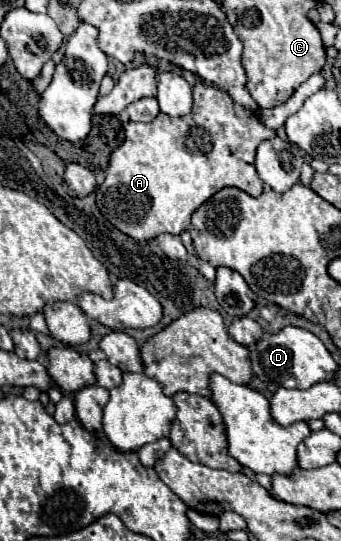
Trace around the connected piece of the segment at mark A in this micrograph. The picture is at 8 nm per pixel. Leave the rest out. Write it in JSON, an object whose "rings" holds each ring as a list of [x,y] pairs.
{"rings":[[[202,81],[194,85],[194,105],[188,115],[168,117],[160,113],[150,123],[128,121],[124,123],[124,133],[124,143],[110,155],[106,181],[96,189],[96,205],[116,229],[136,241],[150,241],[160,233],[180,235],[182,231],[188,231],[192,213],[224,187],[238,187],[252,197],[260,197],[264,183],[254,167],[256,147],[276,135],[276,131],[266,127],[256,113],[238,105],[226,91]]]}

